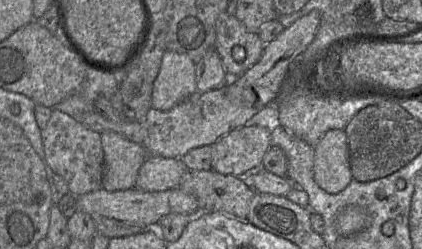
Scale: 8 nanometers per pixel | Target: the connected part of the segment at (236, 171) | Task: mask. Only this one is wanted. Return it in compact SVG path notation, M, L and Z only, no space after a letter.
M246 125L212 145L212 169L223 175L243 177L259 168L271 146L271 128Z

